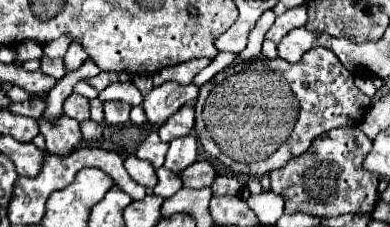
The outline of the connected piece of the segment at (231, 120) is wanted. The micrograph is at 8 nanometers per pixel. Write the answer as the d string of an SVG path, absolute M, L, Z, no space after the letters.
M324 47L310 49L298 63L276 59L236 61L200 87L196 99L196 135L206 153L234 173L268 175L292 157L308 151L310 143L336 127L358 127L370 97L354 85L354 75Z

